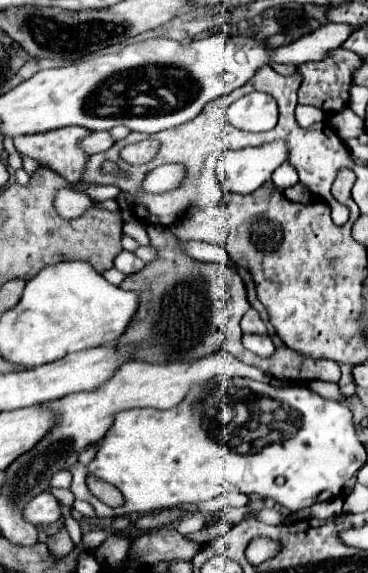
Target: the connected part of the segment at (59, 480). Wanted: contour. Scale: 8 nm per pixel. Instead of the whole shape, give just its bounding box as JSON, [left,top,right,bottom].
[50,469,72,489]

